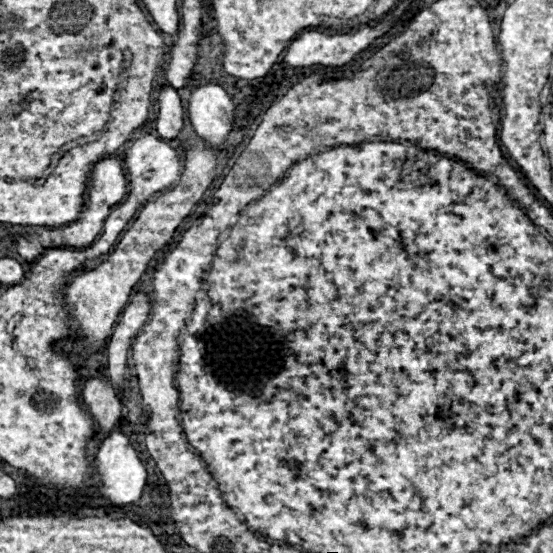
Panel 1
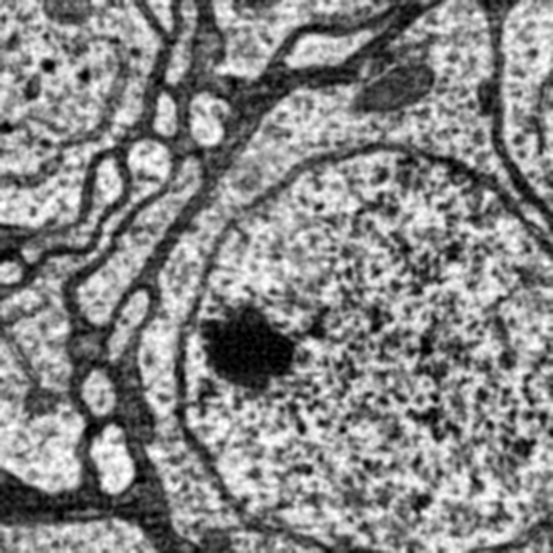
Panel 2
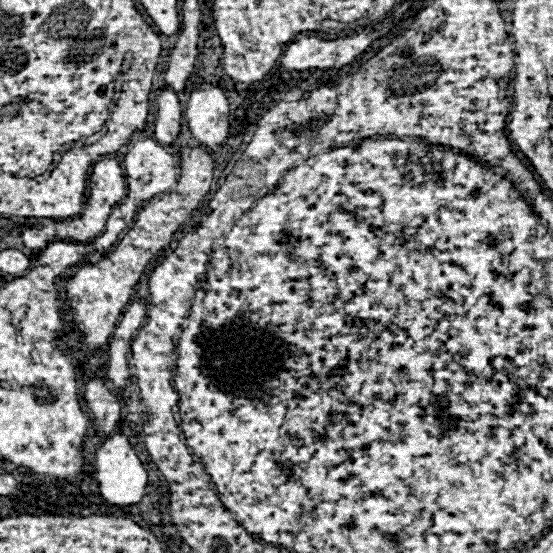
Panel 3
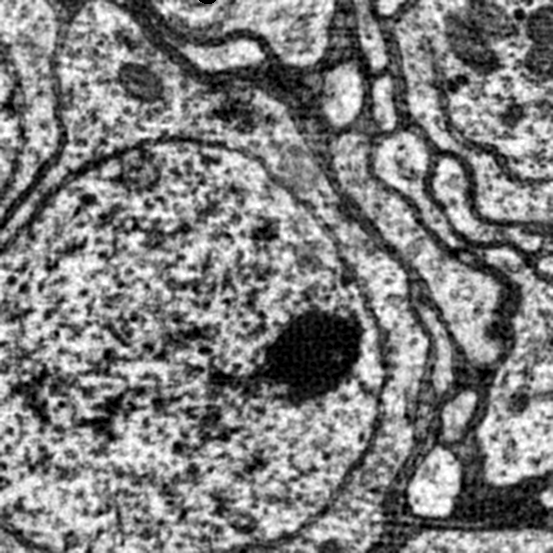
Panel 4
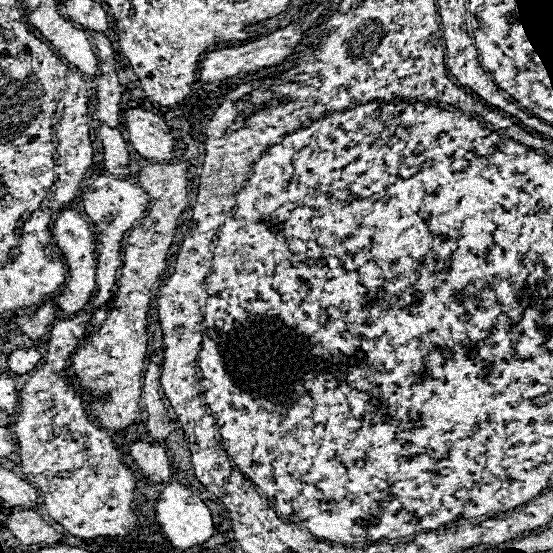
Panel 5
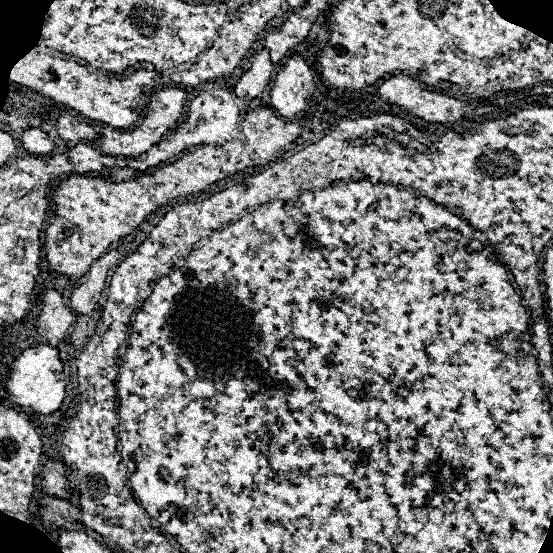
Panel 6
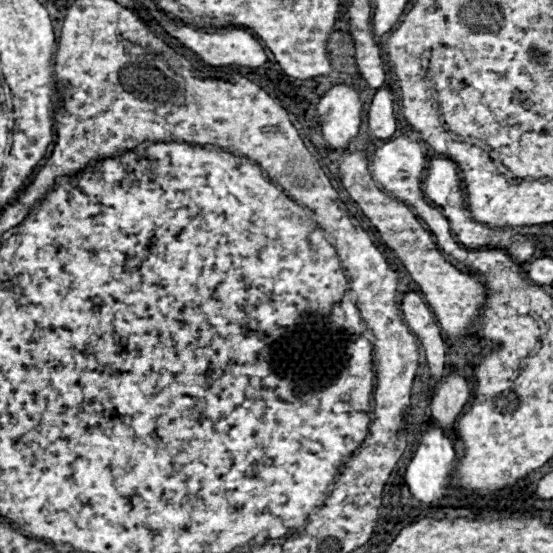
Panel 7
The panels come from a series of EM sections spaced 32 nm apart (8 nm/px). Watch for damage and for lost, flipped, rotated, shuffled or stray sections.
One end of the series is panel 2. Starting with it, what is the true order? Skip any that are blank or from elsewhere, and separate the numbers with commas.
2, 7, 1, 3, 4, 5, 6

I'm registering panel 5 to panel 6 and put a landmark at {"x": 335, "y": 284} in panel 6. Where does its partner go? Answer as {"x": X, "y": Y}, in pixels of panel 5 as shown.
{"x": 316, "y": 238}

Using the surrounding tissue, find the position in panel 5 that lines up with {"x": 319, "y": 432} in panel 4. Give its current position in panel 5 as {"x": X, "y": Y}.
{"x": 274, "y": 440}

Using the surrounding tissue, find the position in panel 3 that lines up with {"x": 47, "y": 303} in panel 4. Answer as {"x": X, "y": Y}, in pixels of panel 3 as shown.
{"x": 504, "y": 297}

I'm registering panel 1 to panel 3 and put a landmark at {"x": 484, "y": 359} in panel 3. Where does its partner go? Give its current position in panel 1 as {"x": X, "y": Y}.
{"x": 487, "y": 359}

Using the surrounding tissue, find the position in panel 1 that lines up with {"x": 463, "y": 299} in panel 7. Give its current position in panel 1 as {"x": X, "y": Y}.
{"x": 89, "y": 299}

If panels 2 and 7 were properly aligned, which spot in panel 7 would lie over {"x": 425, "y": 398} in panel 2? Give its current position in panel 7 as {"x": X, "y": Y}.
{"x": 123, "y": 398}

